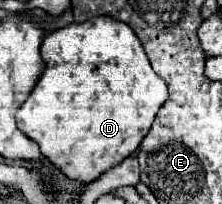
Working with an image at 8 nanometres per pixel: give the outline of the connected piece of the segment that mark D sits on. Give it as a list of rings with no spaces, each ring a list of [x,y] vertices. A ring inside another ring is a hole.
[[[95,17],[91,21],[85,21],[85,23],[71,23],[63,29],[57,29],[49,35],[45,35],[45,41],[41,43],[41,59],[45,63],[45,69],[43,69],[43,75],[41,79],[37,81],[35,89],[31,91],[31,95],[27,97],[27,101],[19,107],[17,111],[17,127],[19,131],[23,131],[29,139],[33,139],[39,147],[41,147],[41,153],[43,157],[47,157],[63,175],[67,175],[69,179],[73,181],[81,181],[81,183],[93,183],[97,181],[105,171],[109,171],[111,167],[119,165],[123,159],[127,159],[129,155],[133,155],[139,147],[139,143],[143,141],[143,137],[149,133],[155,117],[157,117],[157,111],[161,109],[161,105],[167,101],[167,85],[163,79],[157,77],[157,73],[151,69],[151,63],[147,61],[147,55],[139,43],[139,39],[135,37],[135,33],[123,25],[121,21],[115,21],[113,17]]]

